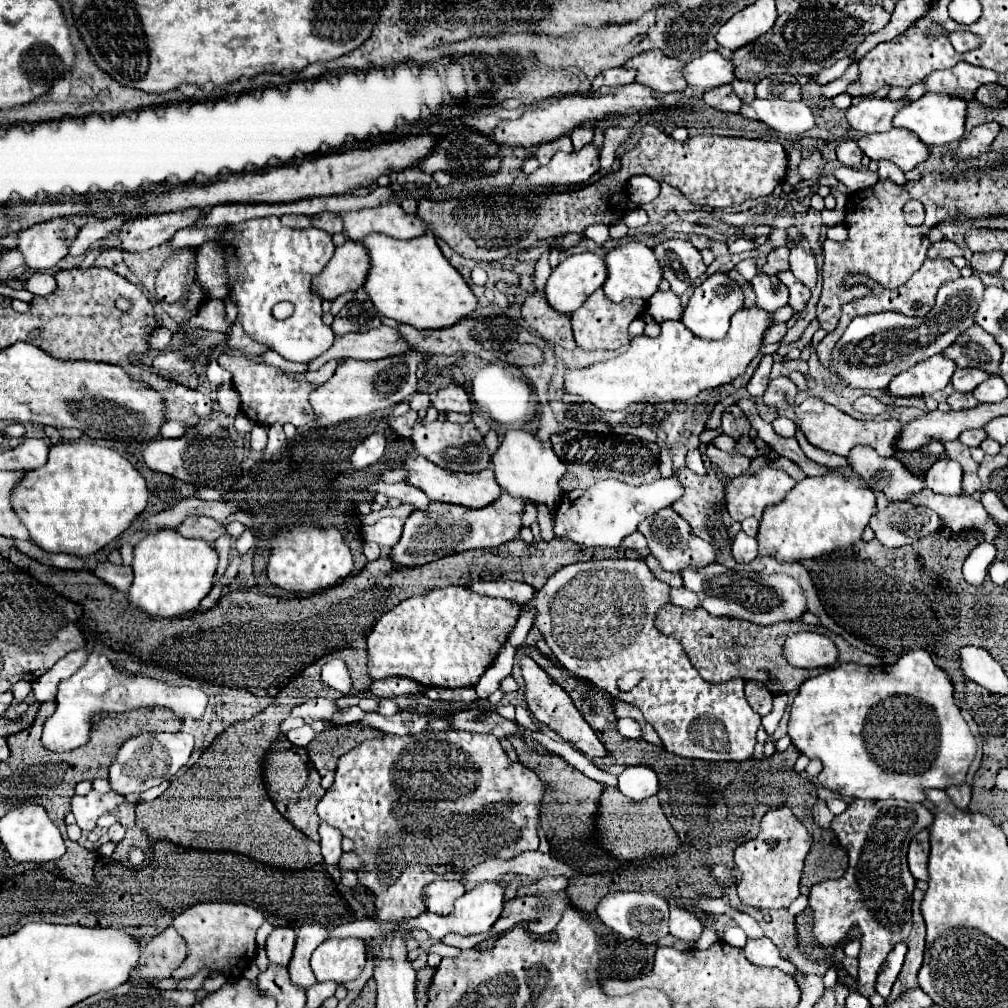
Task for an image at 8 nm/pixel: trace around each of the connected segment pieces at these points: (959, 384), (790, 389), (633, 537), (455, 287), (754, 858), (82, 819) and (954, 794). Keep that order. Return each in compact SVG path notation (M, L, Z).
M958 368L952 376L952 386L954 386L956 392L972 392L986 378L988 378L988 374L982 372L982 370L976 370L976 368L974 370L968 370L968 368L962 370L962 368Z
M778 376L778 378L770 380L768 390L762 396L762 402L772 410L786 410L786 408L794 406L796 392L798 392L798 388L790 378Z
M634 532L634 534L630 534L630 536L626 536L624 540L622 540L622 544L626 546L626 548L630 548L630 550L642 550L642 548L646 548L646 538L642 536L642 532Z
M428 232L412 240L376 234L366 236L362 242L370 252L370 276L364 288L382 316L418 330L440 330L454 326L474 312L478 298L462 274L444 258L434 234Z
M776 808L776 810L768 810L766 816L762 818L760 824L760 832L758 836L746 844L742 844L736 852L734 852L734 862L738 866L738 870L742 872L742 880L738 882L738 896L744 904L754 906L754 908L762 908L762 910L770 910L770 908L788 908L798 896L800 896L800 874L802 874L802 866L804 866L804 858L808 854L812 846L812 836L808 834L808 830L802 826L802 822L792 814L790 808Z
M90 790L86 796L80 796L80 794L72 796L72 814L76 816L76 824L82 830L94 830L96 820L102 814L108 814L112 808L120 806L122 802L124 802L124 796L120 796L116 792L98 794L98 792Z
M962 784L962 786L950 786L950 788L946 790L946 794L948 794L950 800L956 804L956 808L966 810L966 808L968 808L968 802L970 802L972 788L970 788L968 784Z

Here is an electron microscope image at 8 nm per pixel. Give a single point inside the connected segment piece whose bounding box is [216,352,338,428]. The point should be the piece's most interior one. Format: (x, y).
(269, 395)

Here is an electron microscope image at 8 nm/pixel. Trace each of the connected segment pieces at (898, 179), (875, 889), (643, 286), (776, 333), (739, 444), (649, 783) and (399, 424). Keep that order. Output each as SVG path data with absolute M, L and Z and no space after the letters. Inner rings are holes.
M882 160L882 162L880 162L878 174L880 174L880 180L892 180L892 182L896 182L896 184L904 184L904 182L906 182L904 172L902 172L896 164L890 164L888 160Z
M856 800L832 822L838 844L846 850L850 862L842 878L812 886L808 902L814 910L814 934L816 940L828 948L844 942L852 926L862 930L862 948L858 954L860 976L856 984L858 992L866 998L874 994L874 982L888 952L910 934L910 908L916 880L908 870L906 852L914 834L928 828L932 820L934 816L924 804L904 800Z
M628 242L622 248L608 250L606 266L608 266L608 280L602 286L602 290L606 292L606 296L612 302L622 302L626 298L640 298L640 300L648 302L662 282L662 268L660 268L654 252L640 242Z
M785 323L774 325L766 332L764 344L779 343L786 333L787 327Z
M740 436L740 438L736 440L736 452L744 454L744 456L748 456L748 458L754 458L754 456L756 456L756 446L754 446L754 442L752 442L748 436Z
M630 766L618 776L618 790L632 800L646 800L658 792L658 776L648 766Z
M410 410L408 414L404 416L396 416L396 418L388 418L388 424L392 430L396 430L400 436L410 436L410 428L414 426L416 418L419 418L418 414L414 410Z

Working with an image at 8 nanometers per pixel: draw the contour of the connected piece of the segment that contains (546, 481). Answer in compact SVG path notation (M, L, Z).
M510 430L500 448L496 450L496 454L492 456L492 464L494 464L494 474L496 474L496 482L502 486L502 490L506 490L508 494L522 498L524 502L536 502L536 504L544 504L550 510L556 510L562 498L560 492L560 478L566 472L566 464L554 454L552 446L546 442L540 442L534 434L524 432L524 430Z

